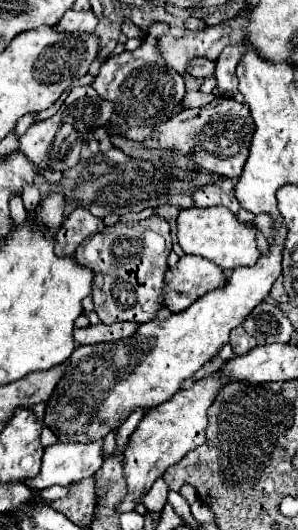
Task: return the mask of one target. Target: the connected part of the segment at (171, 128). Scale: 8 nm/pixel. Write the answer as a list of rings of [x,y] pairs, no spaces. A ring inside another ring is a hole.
[[[216,97],[212,103],[198,109],[184,109],[154,127],[152,135],[144,141],[146,147],[180,149],[194,157],[200,169],[212,171],[222,177],[238,179],[248,159],[250,141],[254,135],[254,119],[246,103],[238,103],[232,97]]]

